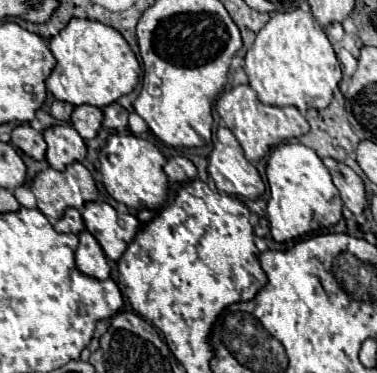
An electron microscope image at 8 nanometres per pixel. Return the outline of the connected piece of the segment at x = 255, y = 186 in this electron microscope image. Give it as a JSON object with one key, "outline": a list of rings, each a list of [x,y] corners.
{"outline":[[[227,127],[217,129],[217,143],[209,155],[207,171],[215,187],[229,195],[257,199],[265,191],[259,171],[245,159],[241,145]]]}

